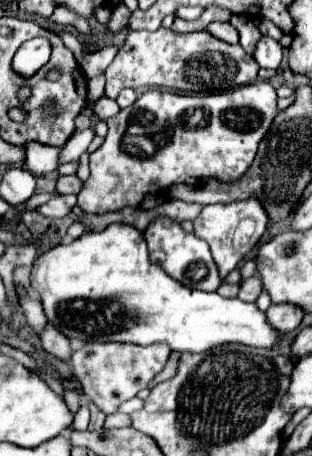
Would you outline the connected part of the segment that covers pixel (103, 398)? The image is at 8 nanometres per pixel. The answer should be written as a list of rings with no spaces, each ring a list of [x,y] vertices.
[[[92,342],[72,354],[72,366],[74,366],[74,374],[82,382],[84,398],[94,402],[106,416],[110,416],[116,414],[126,400],[134,398],[142,388],[146,388],[148,382],[158,372],[162,372],[168,356],[170,350],[164,344],[136,346],[136,344],[120,344],[120,342],[114,344]]]

